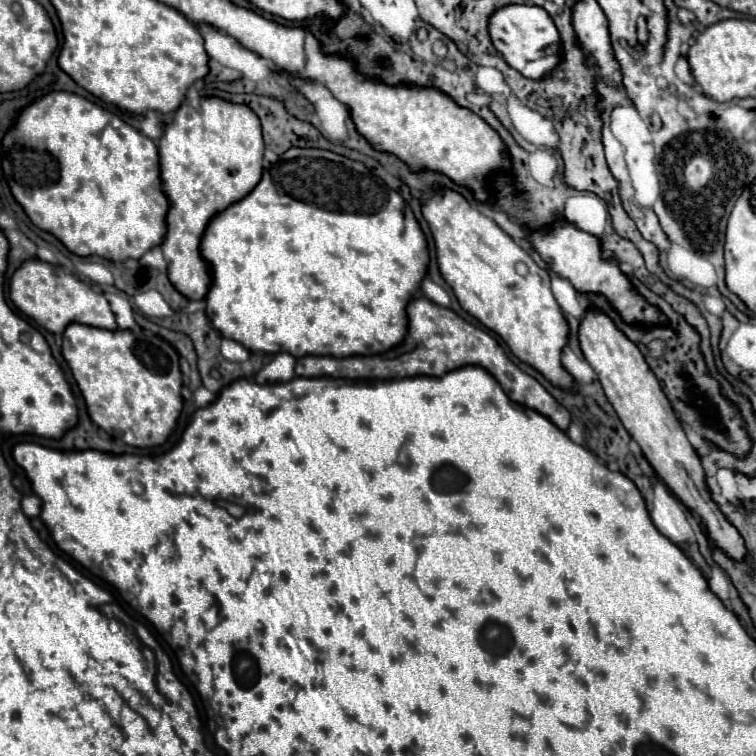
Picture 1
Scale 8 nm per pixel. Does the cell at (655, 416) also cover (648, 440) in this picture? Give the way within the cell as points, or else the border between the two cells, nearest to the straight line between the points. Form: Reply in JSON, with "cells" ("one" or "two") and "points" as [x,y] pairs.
{"cells":"one","points":[[656,435]]}

